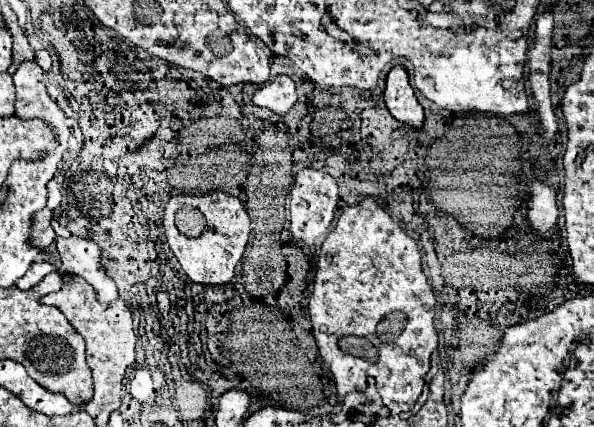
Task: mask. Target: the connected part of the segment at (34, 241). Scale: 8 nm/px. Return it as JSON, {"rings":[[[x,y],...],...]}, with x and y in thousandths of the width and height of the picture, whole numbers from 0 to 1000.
{"rings":[[[76,492],[76,496],[62,496],[56,501],[52,520],[52,553],[49,553],[49,571],[56,581],[66,581],[66,585],[76,585],[82,581],[89,567],[93,567],[93,543],[86,534],[86,511],[93,511],[89,492]]]}

